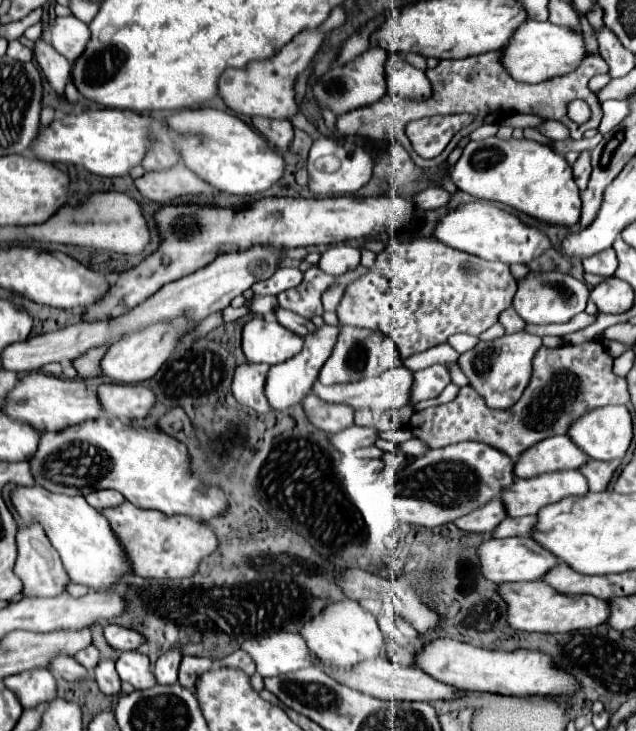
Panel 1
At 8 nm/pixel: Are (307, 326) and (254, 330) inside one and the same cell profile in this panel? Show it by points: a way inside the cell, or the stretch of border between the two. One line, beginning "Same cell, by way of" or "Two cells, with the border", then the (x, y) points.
Two cells, with the border (273, 317), (283, 327), (298, 333), (304, 338)

